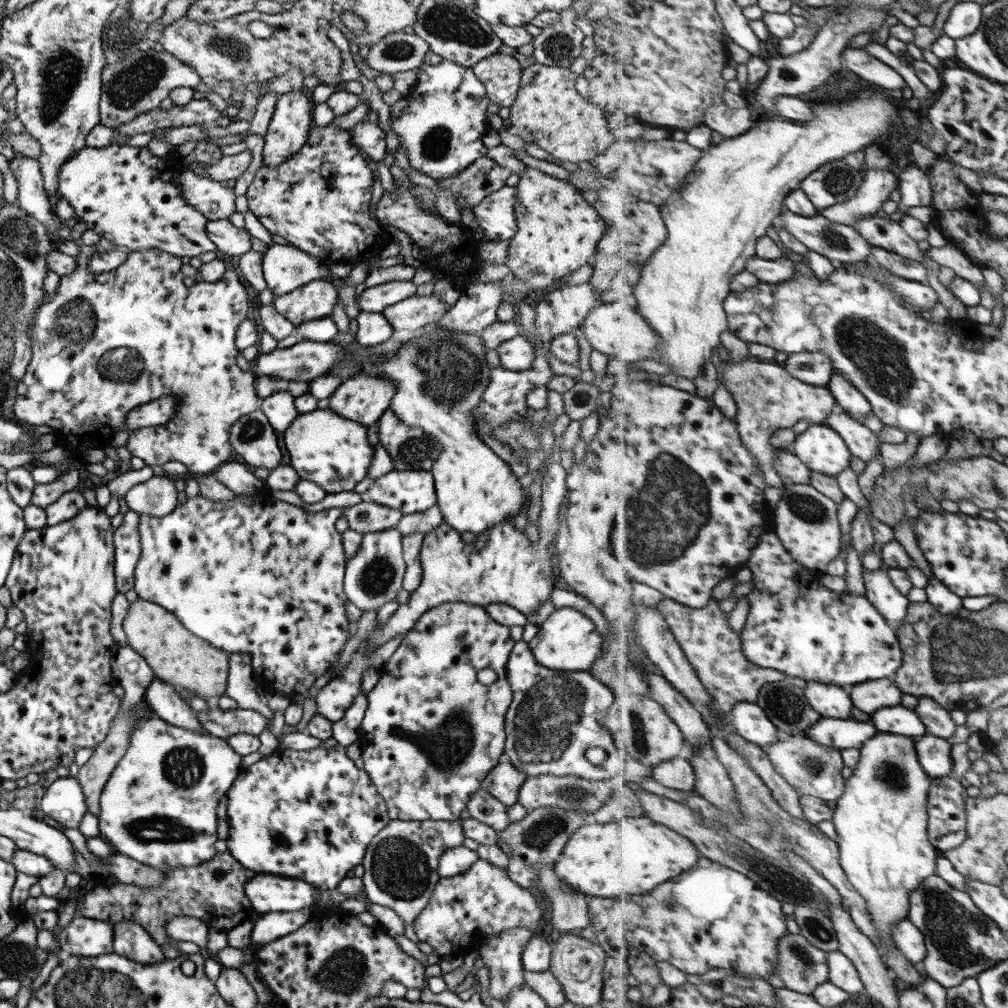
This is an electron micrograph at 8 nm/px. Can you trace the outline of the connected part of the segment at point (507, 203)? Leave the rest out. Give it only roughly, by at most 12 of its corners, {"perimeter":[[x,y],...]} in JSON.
{"perimeter":[[503,186],[471,208],[481,240],[516,231],[513,187]]}

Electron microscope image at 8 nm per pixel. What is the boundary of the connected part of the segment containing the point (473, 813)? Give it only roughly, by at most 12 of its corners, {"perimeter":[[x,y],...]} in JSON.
{"perimeter":[[482,792],[470,796],[471,818],[496,832],[510,823],[506,807]]}

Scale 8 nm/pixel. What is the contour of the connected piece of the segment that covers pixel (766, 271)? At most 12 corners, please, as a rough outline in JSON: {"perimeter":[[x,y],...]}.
{"perimeter":[[756,255],[746,270],[763,282],[796,279],[797,262]]}

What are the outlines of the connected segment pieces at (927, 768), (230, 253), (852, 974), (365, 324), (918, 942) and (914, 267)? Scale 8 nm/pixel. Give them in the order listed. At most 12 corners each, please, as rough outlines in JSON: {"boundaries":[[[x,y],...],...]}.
{"boundaries":[[[925,734],[918,759],[933,779],[951,776],[951,742]],[[227,219],[207,221],[205,234],[228,259],[251,248],[249,233]],[[840,950],[828,953],[829,981],[854,997],[864,982]],[[359,312],[354,338],[361,347],[393,331],[381,313]],[[909,918],[894,925],[902,953],[923,968],[928,950],[923,931]],[[871,245],[882,267],[901,278],[927,282],[927,266]]]}

